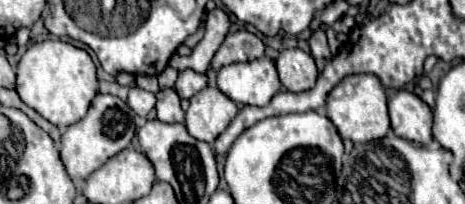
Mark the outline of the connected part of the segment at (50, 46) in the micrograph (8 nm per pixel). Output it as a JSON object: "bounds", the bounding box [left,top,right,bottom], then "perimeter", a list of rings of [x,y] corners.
{"bounds":[17,41,97,129],"perimeter":[[[43,41],[33,43],[17,65],[17,85],[23,103],[33,107],[41,117],[53,125],[65,129],[87,113],[89,103],[97,95],[97,73],[95,63],[87,51],[77,49],[65,41]]]}

